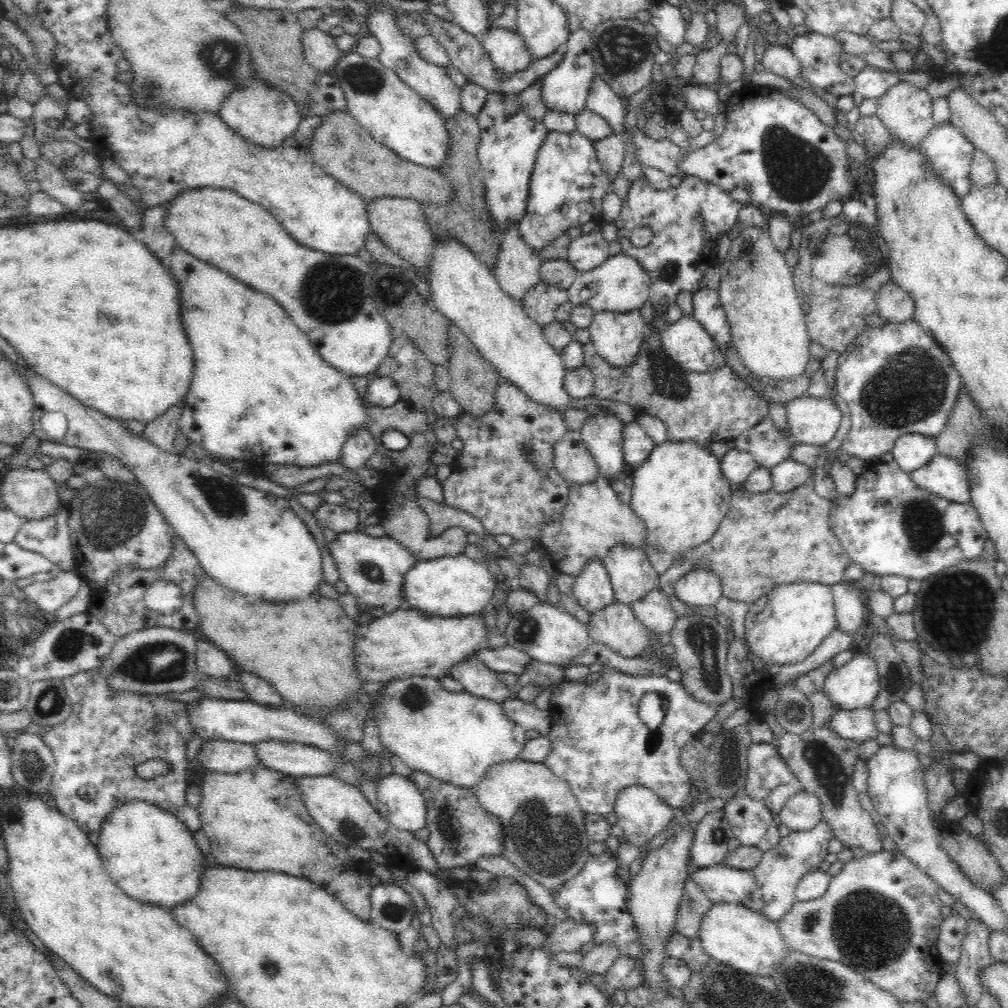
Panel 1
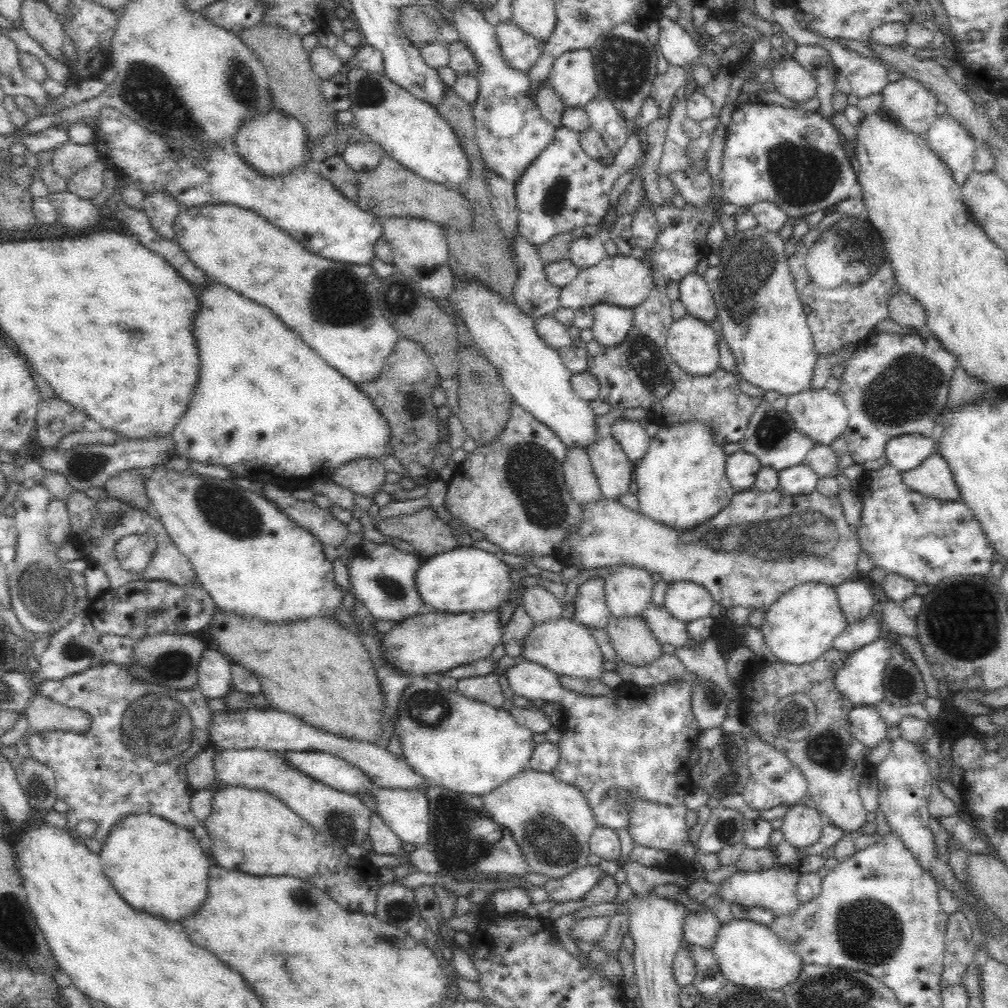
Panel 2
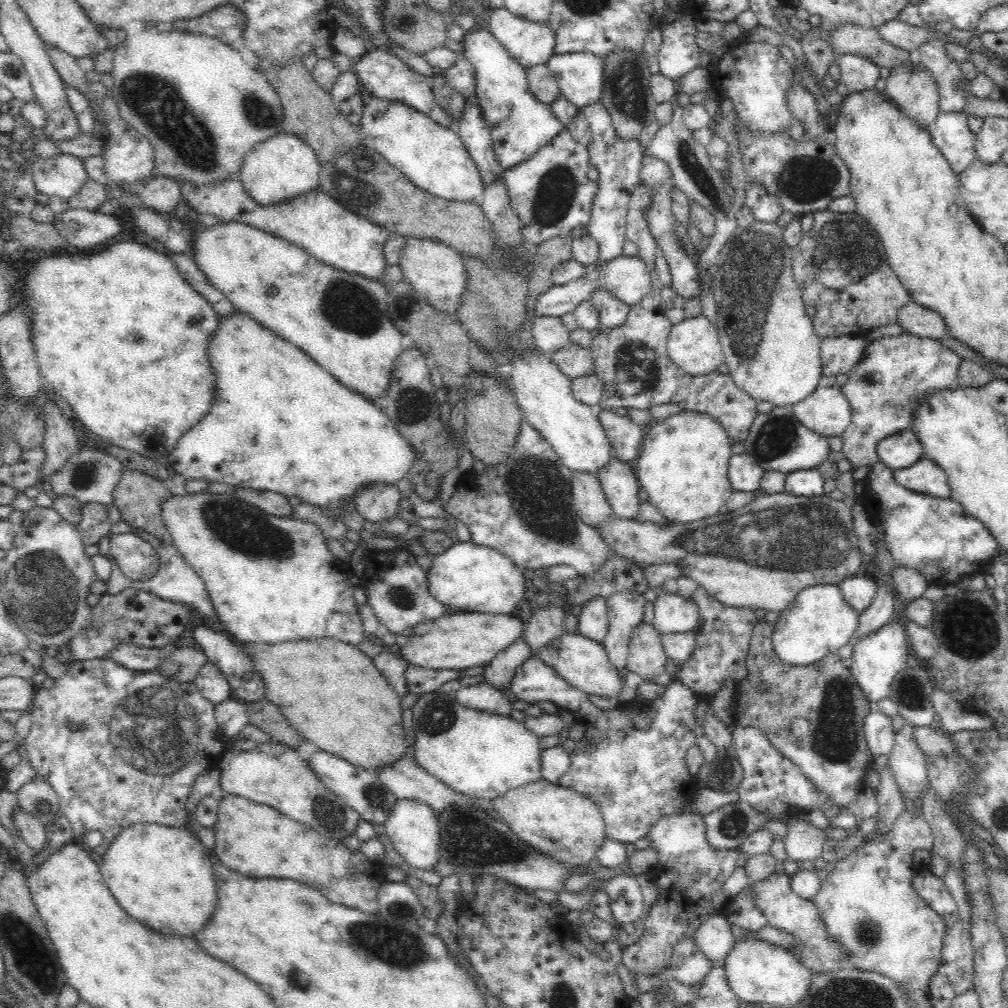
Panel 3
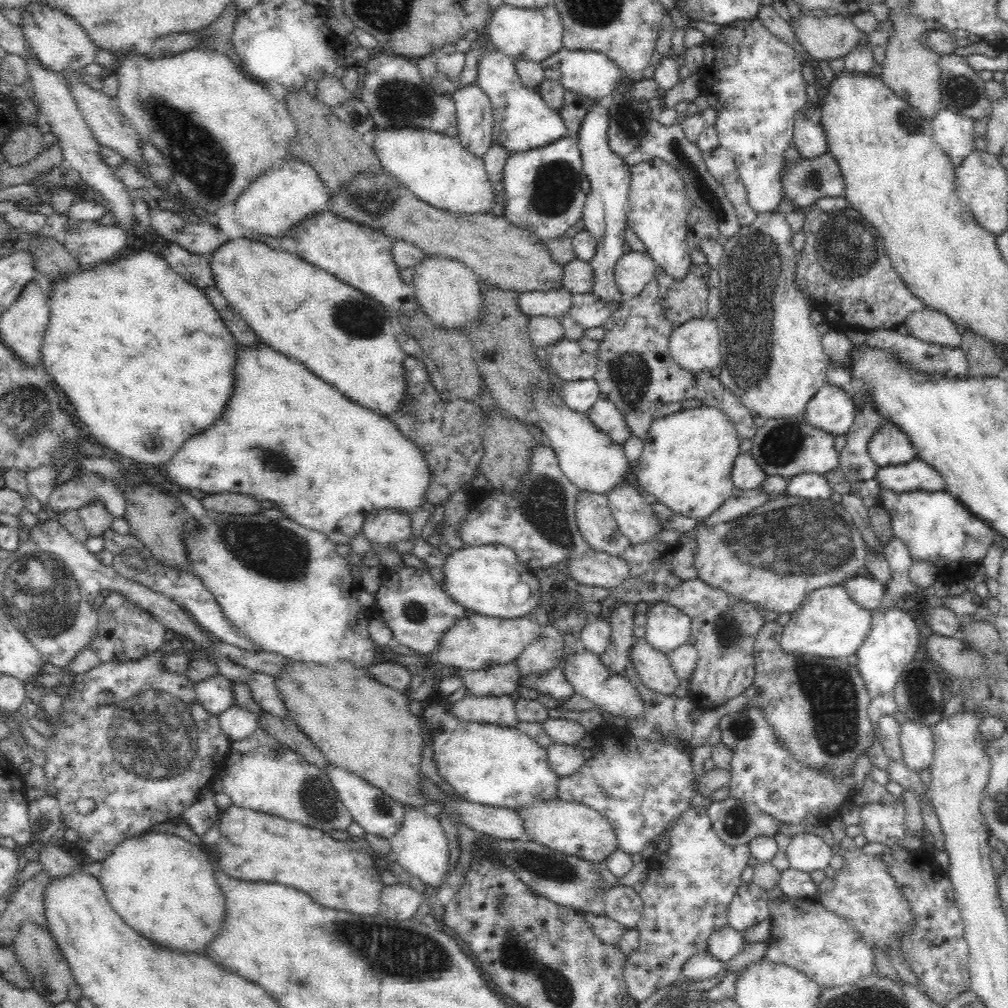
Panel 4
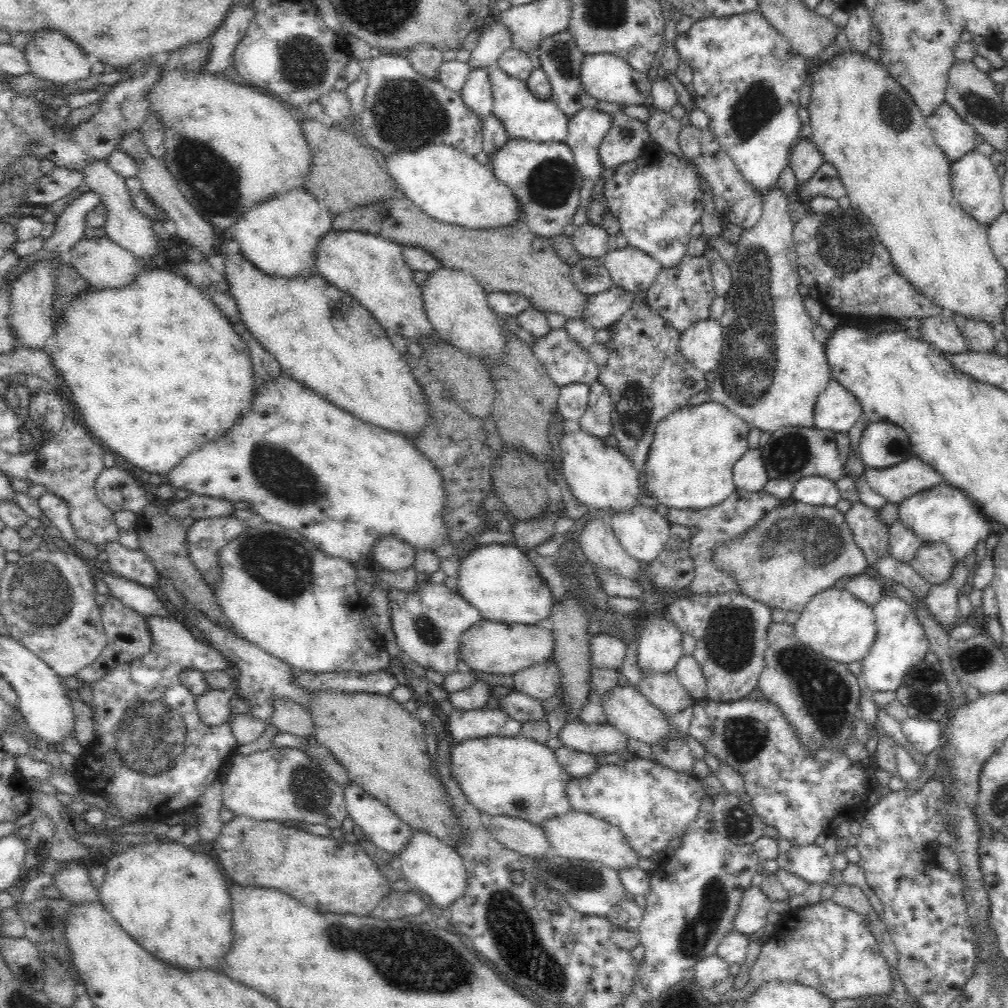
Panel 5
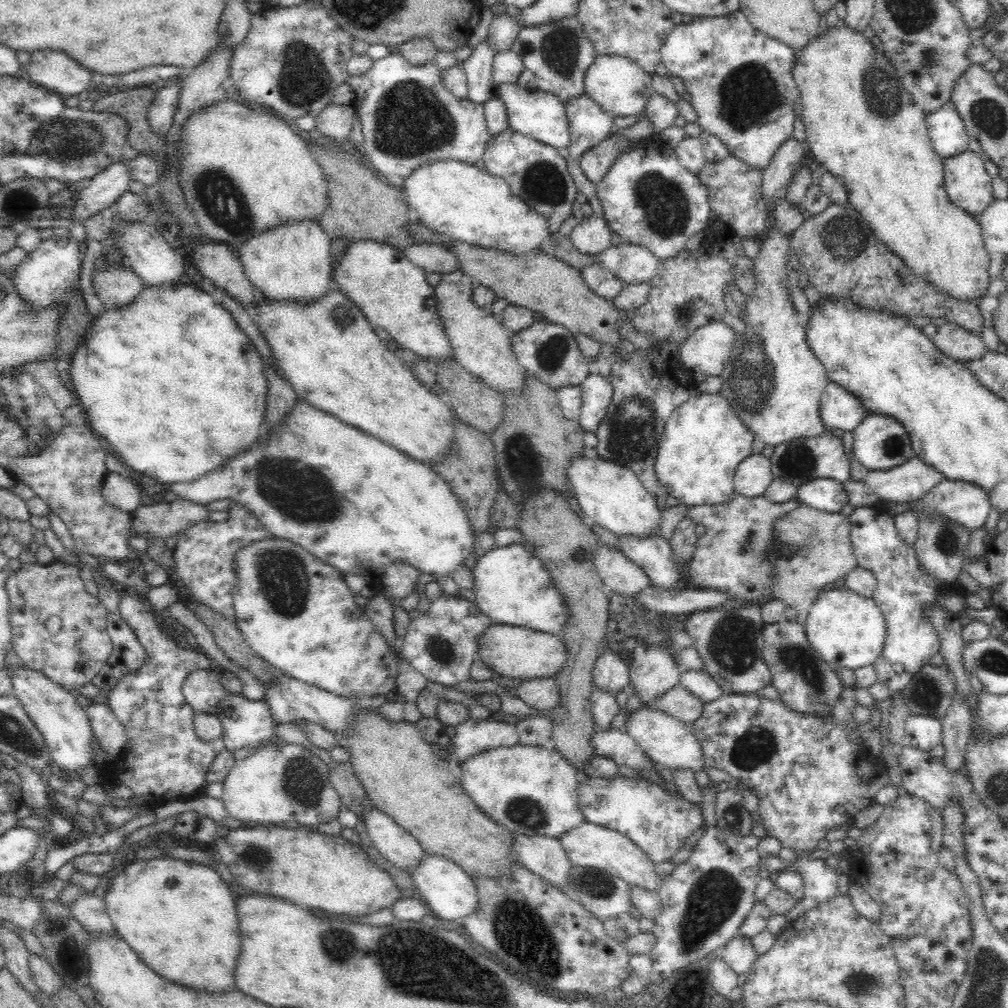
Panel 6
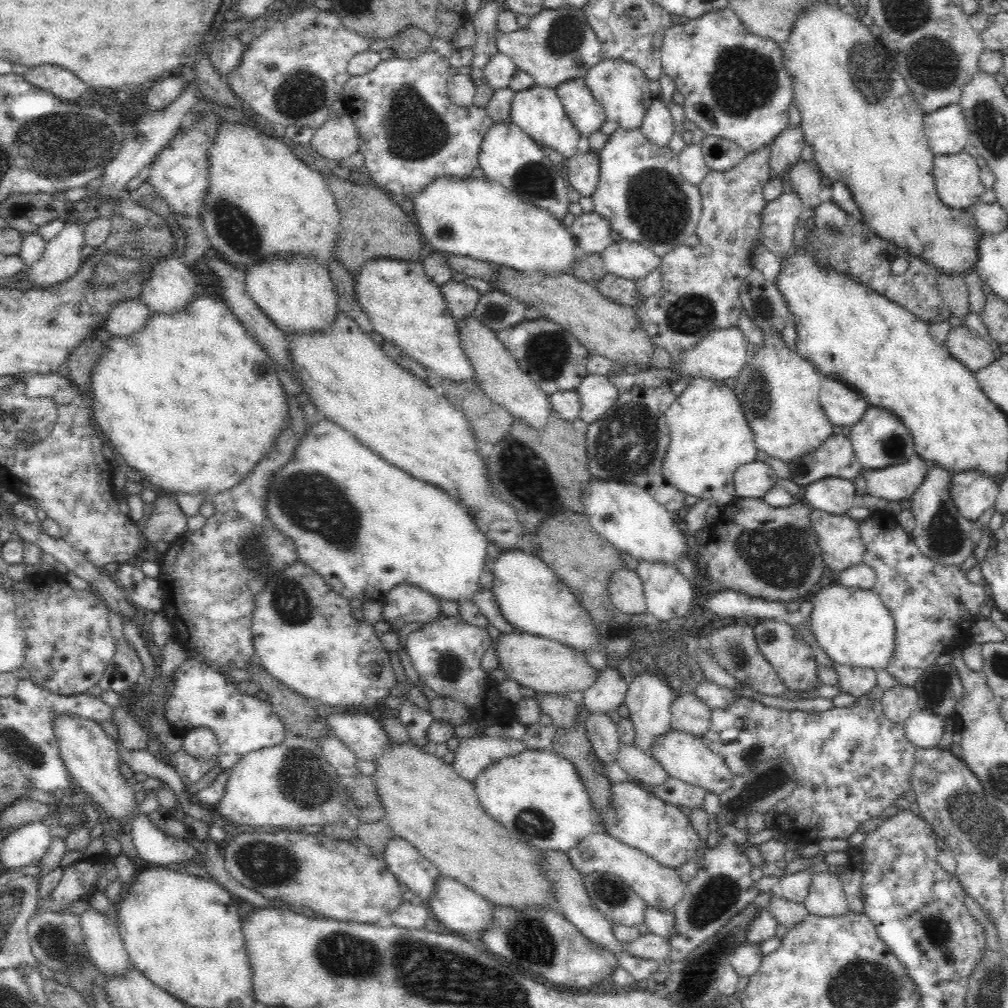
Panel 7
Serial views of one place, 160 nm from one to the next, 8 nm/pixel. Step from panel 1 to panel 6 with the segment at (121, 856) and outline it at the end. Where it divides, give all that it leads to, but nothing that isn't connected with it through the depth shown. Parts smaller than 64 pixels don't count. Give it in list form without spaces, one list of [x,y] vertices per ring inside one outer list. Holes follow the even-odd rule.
[[[174,857],[166,858],[152,858],[152,859],[136,859],[131,864],[121,866],[115,873],[113,873],[112,879],[109,886],[109,890],[106,892],[105,905],[112,919],[115,932],[120,939],[126,941],[130,948],[137,954],[137,957],[146,966],[150,967],[156,975],[162,977],[172,984],[184,986],[188,989],[194,989],[194,991],[206,991],[208,993],[223,993],[226,991],[238,991],[235,983],[235,970],[237,958],[241,951],[241,930],[238,924],[238,915],[236,908],[236,896],[232,890],[228,888],[228,884],[220,878],[220,875],[216,869],[212,867],[203,866],[202,864],[196,863],[195,861],[182,861],[181,859],[174,859]]]

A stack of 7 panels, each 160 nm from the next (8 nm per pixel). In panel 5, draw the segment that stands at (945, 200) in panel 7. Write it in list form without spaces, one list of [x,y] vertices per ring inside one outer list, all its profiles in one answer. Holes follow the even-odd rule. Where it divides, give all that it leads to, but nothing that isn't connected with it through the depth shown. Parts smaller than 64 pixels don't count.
[[[975,149],[964,154],[959,160],[952,161],[950,169],[952,193],[958,205],[983,226],[988,226],[992,220],[996,220],[998,214],[1004,210],[1002,180],[989,158]]]

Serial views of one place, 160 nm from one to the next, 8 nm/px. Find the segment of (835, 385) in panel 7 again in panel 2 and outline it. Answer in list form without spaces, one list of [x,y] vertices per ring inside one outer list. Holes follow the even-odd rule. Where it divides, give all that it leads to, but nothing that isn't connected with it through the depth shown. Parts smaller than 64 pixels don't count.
[[[826,387],[790,395],[785,410],[796,428],[818,445],[834,442],[849,421],[849,412],[840,395]]]

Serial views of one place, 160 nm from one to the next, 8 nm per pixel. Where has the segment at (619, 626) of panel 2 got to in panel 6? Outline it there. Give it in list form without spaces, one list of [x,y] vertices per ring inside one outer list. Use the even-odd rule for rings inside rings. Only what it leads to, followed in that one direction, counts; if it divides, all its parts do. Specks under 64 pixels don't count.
[[[680,684],[659,696],[653,706],[687,725],[696,722],[703,711],[703,702]]]

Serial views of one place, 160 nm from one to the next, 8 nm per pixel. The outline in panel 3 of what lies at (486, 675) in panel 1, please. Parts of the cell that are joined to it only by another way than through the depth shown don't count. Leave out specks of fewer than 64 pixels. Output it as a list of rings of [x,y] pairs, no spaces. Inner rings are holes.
[[[488,683],[461,686],[455,694],[455,699],[466,708],[500,716],[510,716],[513,709],[513,703],[505,693],[492,688]]]

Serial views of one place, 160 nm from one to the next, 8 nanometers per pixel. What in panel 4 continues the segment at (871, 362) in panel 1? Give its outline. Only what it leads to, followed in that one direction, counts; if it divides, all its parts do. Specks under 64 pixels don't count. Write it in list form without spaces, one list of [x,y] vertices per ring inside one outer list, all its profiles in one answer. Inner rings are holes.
[[[895,328],[892,329],[874,329],[867,333],[867,339],[864,342],[865,346],[872,348],[881,348],[895,354],[902,362],[911,364],[913,368],[920,372],[932,374],[942,374],[948,378],[968,377],[969,362],[967,354],[960,348],[950,348],[928,342],[921,341],[912,335],[902,335]],[[870,402],[860,412],[845,434],[846,446],[839,452],[839,467],[851,481],[874,479],[879,466],[874,463],[868,454],[868,442],[872,434],[878,430],[878,426],[886,420],[882,420],[880,413],[876,413],[873,402]]]

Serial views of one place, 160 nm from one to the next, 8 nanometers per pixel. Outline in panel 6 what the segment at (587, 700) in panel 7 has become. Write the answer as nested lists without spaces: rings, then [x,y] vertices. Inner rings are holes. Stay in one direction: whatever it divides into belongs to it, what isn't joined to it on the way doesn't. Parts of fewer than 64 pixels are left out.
[[[601,650],[593,670],[593,688],[617,694],[629,685],[629,664],[618,653]]]

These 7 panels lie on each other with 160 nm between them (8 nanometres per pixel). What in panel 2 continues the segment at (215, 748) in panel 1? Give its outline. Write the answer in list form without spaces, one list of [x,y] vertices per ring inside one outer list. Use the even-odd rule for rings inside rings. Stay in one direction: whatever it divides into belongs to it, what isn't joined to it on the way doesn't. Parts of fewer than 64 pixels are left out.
[[[222,749],[214,755],[214,768],[217,782],[224,786],[242,786],[252,790],[260,790],[278,797],[284,806],[292,810],[312,825],[318,832],[324,834],[332,842],[344,847],[350,844],[366,844],[368,830],[371,825],[372,813],[358,795],[346,794],[334,790],[330,785],[314,780],[307,774],[292,766],[282,752],[246,749]]]

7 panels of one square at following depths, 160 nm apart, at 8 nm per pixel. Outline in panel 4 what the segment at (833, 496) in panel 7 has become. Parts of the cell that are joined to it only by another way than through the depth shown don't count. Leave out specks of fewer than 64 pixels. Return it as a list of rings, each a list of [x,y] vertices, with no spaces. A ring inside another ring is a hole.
[[[803,472],[788,479],[786,495],[808,499],[830,499],[833,490],[823,474]]]

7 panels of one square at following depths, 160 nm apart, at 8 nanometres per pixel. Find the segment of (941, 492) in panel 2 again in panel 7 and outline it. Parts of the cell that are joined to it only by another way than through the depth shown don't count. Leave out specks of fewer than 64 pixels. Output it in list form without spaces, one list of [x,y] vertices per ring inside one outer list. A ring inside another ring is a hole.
[[[915,452],[906,462],[900,464],[882,469],[863,469],[867,493],[887,501],[909,499],[931,464]]]

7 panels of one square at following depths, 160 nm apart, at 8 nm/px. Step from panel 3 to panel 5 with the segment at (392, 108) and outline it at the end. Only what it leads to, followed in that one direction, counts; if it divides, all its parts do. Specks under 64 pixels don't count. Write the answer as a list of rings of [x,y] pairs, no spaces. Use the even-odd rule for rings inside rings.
[[[434,144],[420,146],[418,150],[402,150],[402,152],[388,156],[388,160],[383,165],[405,198],[408,198],[408,201],[434,220],[472,230],[523,227],[521,220],[519,220],[521,205],[510,188],[500,182],[490,168],[482,166],[475,158],[461,152],[461,150],[455,150],[452,146]]]

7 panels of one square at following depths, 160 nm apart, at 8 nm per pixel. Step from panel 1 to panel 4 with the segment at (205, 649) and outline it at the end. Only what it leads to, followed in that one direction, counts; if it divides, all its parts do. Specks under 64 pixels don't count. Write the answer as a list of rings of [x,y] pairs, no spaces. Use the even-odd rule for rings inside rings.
[[[214,676],[210,680],[195,684],[197,701],[202,707],[216,717],[235,705],[233,682],[224,676]]]

